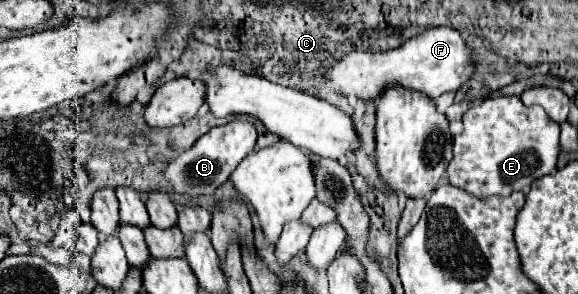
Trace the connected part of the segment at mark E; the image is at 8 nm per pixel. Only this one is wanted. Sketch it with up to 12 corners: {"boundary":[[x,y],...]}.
{"boundary":[[517,96],[463,114],[447,168],[477,200],[551,174],[559,126]]}

